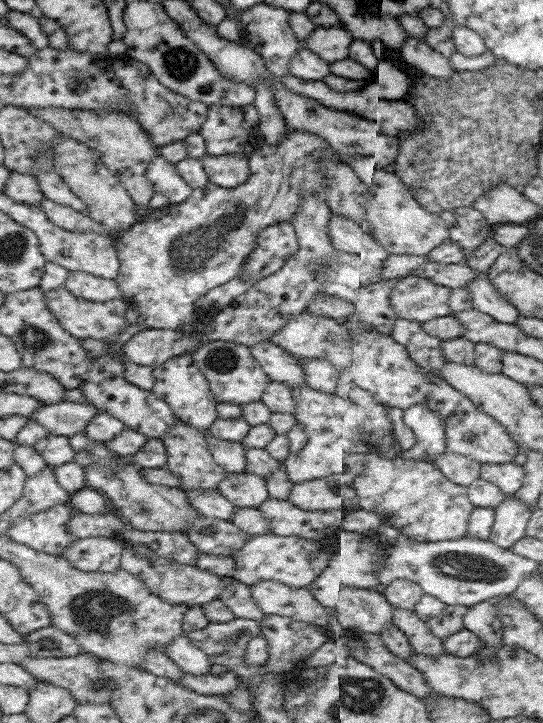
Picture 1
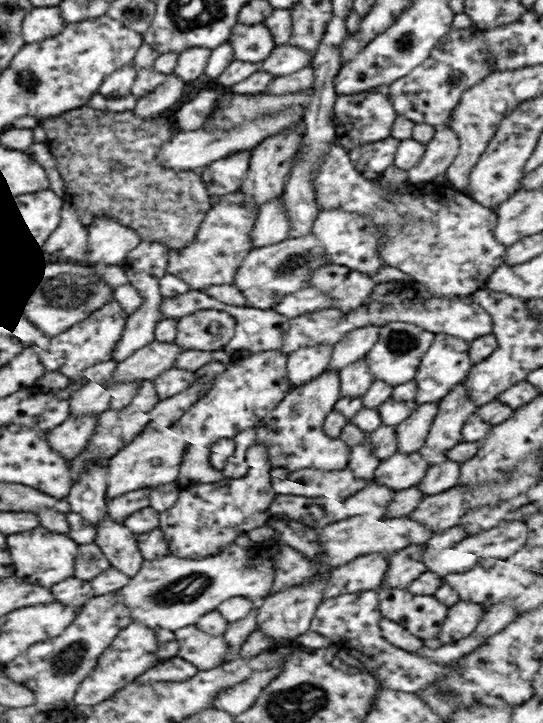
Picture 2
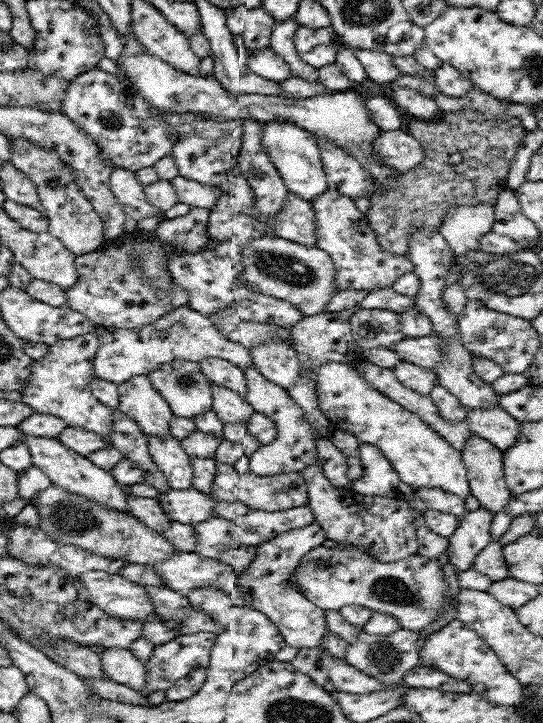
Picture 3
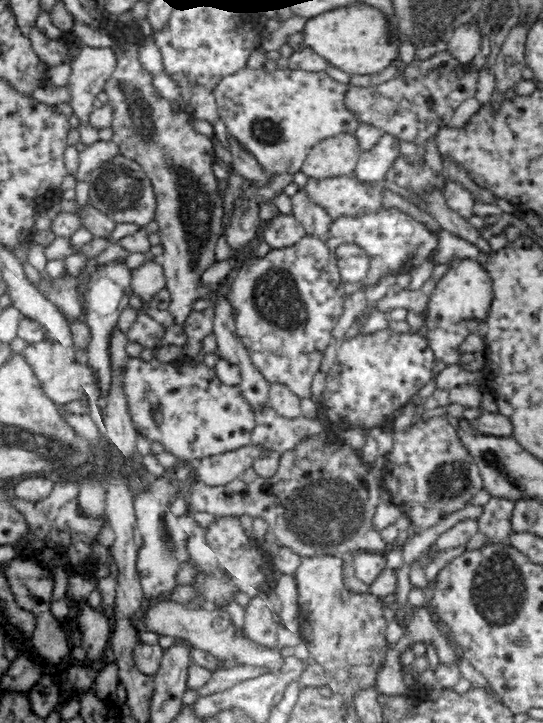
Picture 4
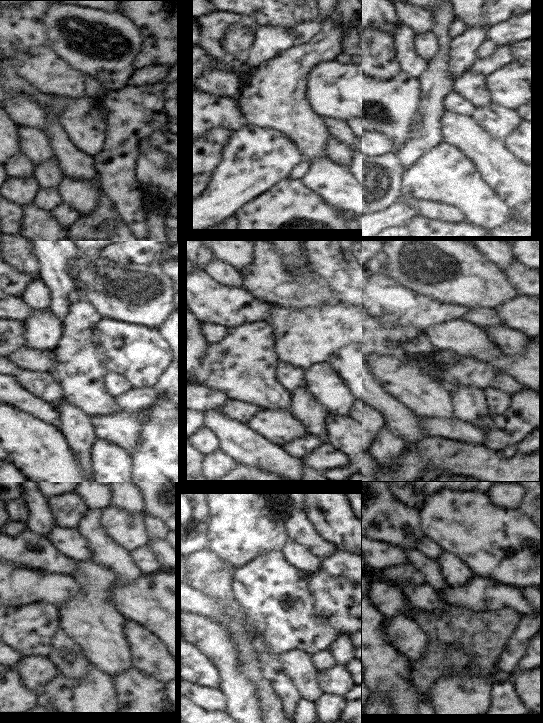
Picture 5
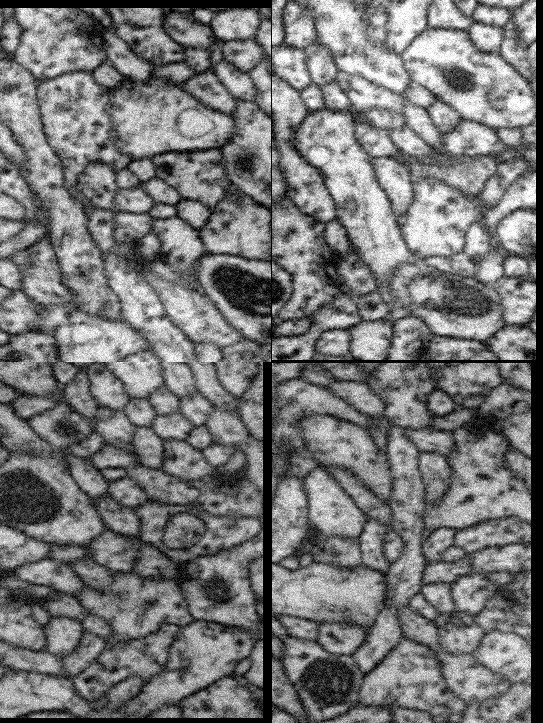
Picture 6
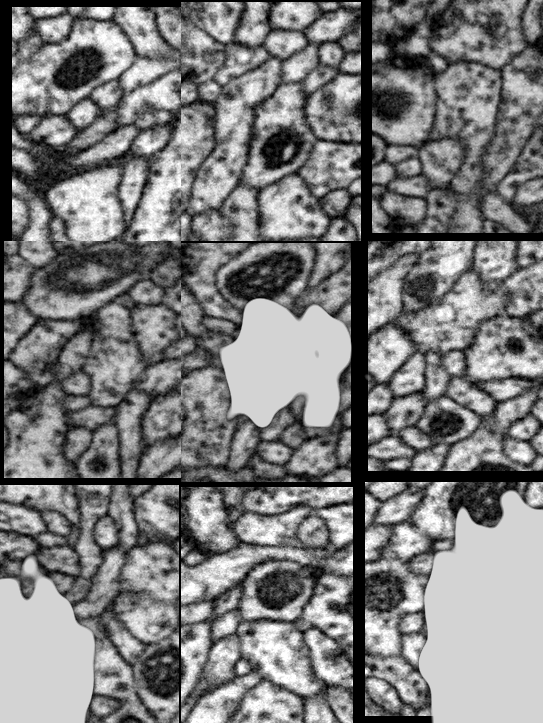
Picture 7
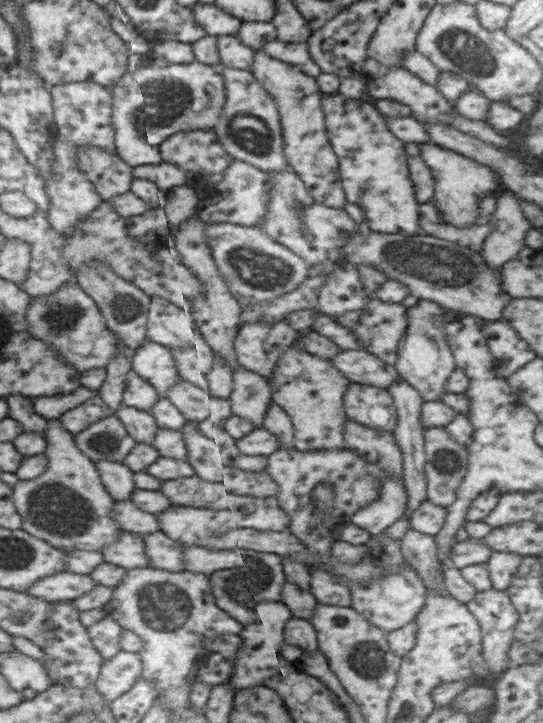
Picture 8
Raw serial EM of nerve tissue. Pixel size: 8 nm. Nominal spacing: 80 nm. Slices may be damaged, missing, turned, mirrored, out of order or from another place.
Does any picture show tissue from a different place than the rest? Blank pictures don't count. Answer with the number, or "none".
4

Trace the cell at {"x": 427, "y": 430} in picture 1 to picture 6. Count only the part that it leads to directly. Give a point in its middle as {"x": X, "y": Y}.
{"x": 331, "y": 512}

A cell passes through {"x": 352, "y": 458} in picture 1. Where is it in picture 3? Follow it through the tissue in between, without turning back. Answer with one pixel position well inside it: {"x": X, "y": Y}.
{"x": 282, "y": 492}

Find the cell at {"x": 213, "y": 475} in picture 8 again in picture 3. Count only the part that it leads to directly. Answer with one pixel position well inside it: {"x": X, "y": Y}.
{"x": 229, "y": 487}

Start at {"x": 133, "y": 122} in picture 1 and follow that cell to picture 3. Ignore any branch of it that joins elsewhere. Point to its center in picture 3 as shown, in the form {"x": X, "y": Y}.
{"x": 53, "y": 131}

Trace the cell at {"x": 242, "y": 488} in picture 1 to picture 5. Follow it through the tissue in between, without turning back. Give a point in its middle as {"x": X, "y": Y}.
{"x": 533, "y": 251}

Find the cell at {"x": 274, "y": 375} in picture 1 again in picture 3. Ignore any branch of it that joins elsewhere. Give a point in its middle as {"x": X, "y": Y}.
{"x": 222, "y": 372}

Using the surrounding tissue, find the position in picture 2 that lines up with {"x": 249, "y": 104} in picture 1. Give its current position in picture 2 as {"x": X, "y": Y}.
{"x": 340, "y": 92}

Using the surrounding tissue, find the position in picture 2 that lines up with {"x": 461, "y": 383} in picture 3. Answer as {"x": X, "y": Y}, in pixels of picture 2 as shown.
{"x": 129, "y": 390}

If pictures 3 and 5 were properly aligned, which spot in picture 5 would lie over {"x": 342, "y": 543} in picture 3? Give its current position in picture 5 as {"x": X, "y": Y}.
{"x": 354, "y": 61}

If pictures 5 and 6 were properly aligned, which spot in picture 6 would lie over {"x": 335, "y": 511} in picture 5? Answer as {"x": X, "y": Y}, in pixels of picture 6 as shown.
{"x": 146, "y": 28}

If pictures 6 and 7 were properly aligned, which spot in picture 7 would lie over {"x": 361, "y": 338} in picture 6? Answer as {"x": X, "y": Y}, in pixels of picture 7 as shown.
{"x": 155, "y": 322}

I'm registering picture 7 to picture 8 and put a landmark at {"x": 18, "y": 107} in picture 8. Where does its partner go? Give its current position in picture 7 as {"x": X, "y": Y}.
{"x": 536, "y": 91}

